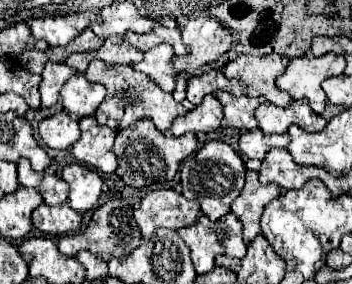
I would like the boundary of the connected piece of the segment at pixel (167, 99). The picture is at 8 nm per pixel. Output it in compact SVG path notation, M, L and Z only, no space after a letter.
M92 61L84 73L90 83L100 83L106 87L106 97L96 111L96 121L110 129L126 129L140 119L152 119L154 125L166 133L172 121L186 113L182 103L176 103L174 97L162 91L146 73L134 71L130 65L106 65L104 61Z

